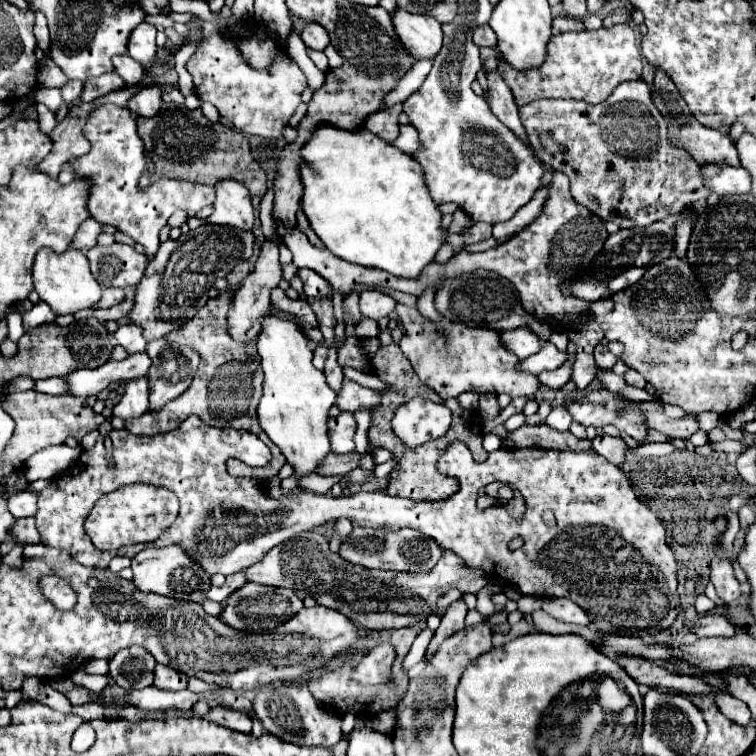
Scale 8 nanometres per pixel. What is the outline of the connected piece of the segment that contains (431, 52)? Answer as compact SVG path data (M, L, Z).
M398 10L392 20L396 36L400 42L404 42L404 48L408 48L408 54L412 54L412 58L434 58L440 52L442 28L440 22L436 22L432 16Z

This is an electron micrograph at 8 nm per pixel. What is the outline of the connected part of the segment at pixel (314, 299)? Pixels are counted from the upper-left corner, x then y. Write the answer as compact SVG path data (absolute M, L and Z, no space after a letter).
M300 270L298 276L304 282L306 300L312 306L312 310L316 312L318 326L320 326L324 338L332 340L334 326L336 326L334 312L332 312L332 286L328 286L328 282L312 270Z

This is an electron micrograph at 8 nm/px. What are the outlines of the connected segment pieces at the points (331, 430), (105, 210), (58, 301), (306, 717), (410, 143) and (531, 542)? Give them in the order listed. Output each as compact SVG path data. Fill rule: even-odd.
M342 412L336 418L328 418L328 434L330 434L334 454L354 452L356 420L350 412Z
M104 104L98 106L84 124L84 136L92 144L90 152L80 158L68 160L74 178L86 178L90 182L88 192L88 212L100 224L110 224L120 232L128 234L140 242L148 256L154 256L160 246L160 230L166 226L174 210L200 212L202 208L214 204L214 186L182 182L162 178L148 186L148 190L138 188L138 178L146 170L144 148L136 132L136 120L124 106Z
M42 248L34 260L34 290L40 294L40 300L44 300L58 316L94 308L102 296L100 284L90 274L88 258L76 248L68 248L62 254L54 254L52 250Z
M268 684L262 686L252 700L254 714L262 722L264 730L284 742L296 746L334 746L340 740L342 720L334 714L328 714L324 706L310 694L308 686L286 686L286 684Z
M404 124L400 126L400 136L392 142L398 150L406 152L406 154L414 154L418 150L418 134L416 134L416 128L410 126L410 124Z
M190 416L190 418L188 418L188 420L184 420L184 422L182 422L182 424L180 424L180 426L178 426L178 428L174 428L174 430L170 430L170 432L166 432L166 434L156 434L156 436L134 436L134 434L130 434L130 432L128 432L128 430L124 430L124 428L122 428L122 430L112 430L112 432L110 432L110 434L108 434L108 436L110 436L110 440L112 440L112 442L114 442L114 446L112 446L112 448L114 448L114 464L116 464L116 466L114 466L114 468L110 468L110 466L108 466L108 464L106 464L106 458L104 458L104 456L106 456L106 450L104 450L104 448L106 448L106 446L104 446L104 438L102 438L102 436L100 436L100 438L98 438L98 442L96 442L96 444L94 444L94 446L92 446L92 448L90 448L90 450L84 450L84 452L82 452L82 454L80 454L80 458L78 458L78 462L76 462L76 464L72 464L72 466L70 466L70 470L66 470L66 472L62 472L62 474L60 474L60 476L58 476L58 478L52 478L52 482L50 482L50 484L48 484L48 486L46 486L46 488L44 488L44 490L42 490L42 492L38 492L38 512L36 512L36 528L38 528L38 532L40 532L40 542L42 542L42 544L46 544L46 546L54 546L54 548L62 548L62 550L66 550L66 552L70 552L70 554L72 554L72 558L74 558L74 560L76 560L76 562L80 562L80 564L82 564L82 566L90 566L90 568L106 568L106 566L108 566L108 562L110 562L110 558L114 558L114 557L115 557L115 556L116 556L116 552L117 552L117 551L122 551L122 552L124 552L124 553L128 553L128 554L124 554L124 556L131 556L131 557L133 557L133 556L135 556L135 555L136 555L136 554L138 554L138 552L140 552L140 551L141 551L141 550L143 550L143 549L144 549L144 548L148 548L148 547L151 547L151 546L154 546L154 548L164 548L164 546L170 546L170 544L178 544L178 546L180 546L180 548L182 548L182 550L184 550L184 552L186 552L186 554L188 554L188 556L190 556L190 558L192 558L192 560L194 560L194 562L196 562L196 564L198 564L198 566L202 566L202 568L204 568L204 570L206 570L206 572L208 572L208 574L224 574L224 576L228 576L228 574L234 574L234 572L238 572L238 570L242 570L242 568L248 568L248 566L252 566L252 564L256 564L256 562L260 562L260 560L262 560L262 556L266 556L266 554L268 554L268 552L270 552L270 550L272 550L272 548L274 548L274 546L278 546L278 544L282 544L282 542L284 542L284 540L290 540L290 538L292 538L292 536L296 536L296 534L300 534L300 532L306 532L306 530L314 530L314 528L316 528L316 526L322 526L322 524L326 524L326 522L336 522L336 520L338 520L338 518L348 518L348 520L350 520L350 522L352 522L352 524L354 524L354 526L362 526L362 528L376 528L376 530L400 530L400 528L412 528L412 530L418 530L418 532L422 532L422 534L426 534L426 536L430 536L430 538L434 538L434 540L436 540L436 542L438 542L438 544L440 544L440 546L442 546L442 548L446 548L446 550L452 550L452 552L454 552L454 554L458 554L458 556L460 556L460 558L462 558L462 560L464 560L464 564L466 564L466 566L472 566L472 568L482 568L482 570L484 570L484 572L488 572L488 574L490 574L490 576L494 576L494 578L500 578L500 580L504 580L504 582L508 582L508 584L514 584L514 586L516 586L516 588L520 588L520 592L522 592L522 594L530 594L530 596L536 596L536 598L552 598L552 596L556 596L556 598L568 598L568 600L572 600L572 602L576 602L576 604L578 604L578 606L582 606L582 608L584 608L584 610L586 610L586 614L588 614L588 618L590 618L590 622L594 622L594 624L596 624L596 626L598 626L598 630L600 630L600 632L602 632L602 634L632 634L632 636L650 636L650 634L656 634L656 632L660 632L660 630L666 630L666 628L668 628L668 626L670 626L670 624L672 624L672 622L674 622L674 618L676 618L676 616L678 616L678 608L680 608L680 602L678 602L678 592L676 592L676 584L678 584L678 582L676 582L676 560L674 560L674 554L672 554L672 550L670 550L670 546L668 546L668 544L666 544L666 532L664 532L664 526L662 526L662 522L660 522L660 520L658 520L658 518L656 518L656 516L654 516L654 512L652 512L652 510L650 510L650 508L648 508L648 506L644 506L644 504L642 504L642 502L640 502L640 500L638 500L638 498L636 498L636 494L634 494L634 490L632 490L632 486L630 486L630 480L628 480L628 478L626 478L626 476L624 476L624 474L622 474L622 470L620 470L620 468L618 468L618 466L614 466L614 468L610 468L610 466L612 466L612 464L610 464L610 462L608 462L608 460L606 460L606 458L602 458L602 456L600 456L600 454L596 454L596 452L570 452L570 450L568 450L568 452L560 452L560 450L544 450L544 448L520 448L520 450L508 450L508 448L500 448L500 450L496 450L496 452L492 452L492 454L490 454L490 456L488 456L488 460L486 460L486 462L482 462L482 464L478 464L478 462L476 462L476 460L474 460L474 458L472 458L472 454L470 454L470 450L468 450L468 446L466 446L466 444L464 444L464 442L460 442L460 440L456 440L456 442L450 442L450 444L448 444L448 448L446 448L446 450L444 450L444 454L442 454L442 456L440 456L440 458L438 458L438 464L436 464L436 466L437 466L437 467L438 467L438 470L439 470L439 471L440 471L440 472L441 472L441 473L442 473L442 474L444 474L444 475L447 475L447 476L452 476L452 477L454 477L454 478L456 478L456 480L458 480L458 484L460 484L460 490L458 490L458 492L456 492L456 494L454 494L454 496L450 496L450 498L446 498L446 500L442 500L442 502L412 502L412 500L408 500L408 498L398 498L398 496L396 496L396 498L394 498L394 496L388 496L388 494L382 494L382 492L358 492L358 494L352 494L352 496L340 496L340 498L334 498L334 496L330 496L330 494L312 494L312 492L298 492L298 494L284 494L284 496L280 496L280 498L278 498L278 500L276 500L276 498L270 498L270 496L268 496L268 494L264 494L264 492L262 492L262 488L260 488L260 480L256 480L256 478L232 478L232 476L230 476L230 474L228 474L228 472L226 472L226 460L228 460L228 458L238 458L238 460L242 460L242 462L246 462L246 464L248 464L248 466L260 466L260 464L262 464L262 466L264 466L264 464L268 464L268 462L270 462L270 448L268 448L268 446L266 446L266 444L264 444L264 442L262 442L262 440L260 440L260 438L258 438L258 436L256 436L256 434L250 434L250 432L242 432L242 430L234 430L234 428L212 428L212 426L206 426L206 424L204 424L204 422L202 422L202 420L200 420L200 418L198 418L198 416ZM134 482L144 482L144 484L152 484L152 486L170 486L170 490L172 490L172 492L174 492L174 494L176 494L176 496L178 496L178 502L180 502L180 514L178 514L178 518L176 518L176 522L174 522L174 524L172 524L172 526L170 526L170 528L168 528L168 530L164 530L164 532L162 532L162 536L160 536L160 538L158 538L158 540L154 540L154 542L151 542L151 543L145 543L145 544L143 544L143 543L140 543L140 544L135 544L135 545L130 545L130 546L123 546L123 547L120 547L120 548L119 548L119 549L118 549L118 550L116 550L116 551L110 551L110 552L107 552L107 551L102 551L102 550L98 550L98 548L92 548L92 542L90 542L90 538L88 538L88 536L86 536L86 534L84 534L84 520L86 520L86 518L88 518L88 510L92 510L92 508L94 508L94 504L96 504L96 502L98 502L98 500L100 500L100 496L102 496L102 494L106 494L106 492L112 492L112 490L116 490L116 488L120 488L120 486L130 486L130 484L134 484ZM490 482L504 482L504 484L512 484L512 486L516 486L516 488L518 488L518 490L520 490L520 492L522 492L522 496L524 496L524 498L526 498L526 514L524 514L524 518L522 518L522 520L518 520L518 522L516 522L516 520L512 520L512 518L510 518L510 516L508 516L508 512L506 512L506 508L504 508L504 506L494 506L494 508L486 508L486 510L478 510L478 508L476 508L476 498L478 498L478 490L480 490L480 488L484 488L484 486L486 486L486 484L490 484ZM546 508L550 508L550 510L554 510L554 514L556 514L556 520L558 520L558 524L556 524L556 526L554 526L554 528L548 528L548 526L546 526L546 524L544 524L544 522L542 522L542 512L544 512L544 510L546 510ZM512 536L522 536L522 538L524 538L524 546L522 546L522 548L518 548L518 550L514 550L514 552L512 552L512 550L508 550L508 542L510 542L510 540L512 540Z

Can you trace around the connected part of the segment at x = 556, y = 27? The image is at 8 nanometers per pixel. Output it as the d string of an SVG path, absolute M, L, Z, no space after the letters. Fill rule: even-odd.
M558 16L552 22L552 34L562 34L562 32L580 32L584 30L582 20L568 18L568 16Z

